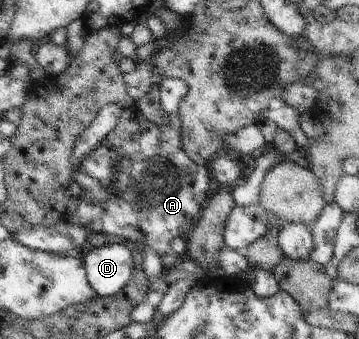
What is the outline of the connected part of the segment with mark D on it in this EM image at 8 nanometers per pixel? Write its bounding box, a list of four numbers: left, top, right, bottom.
[83,244,134,297]

